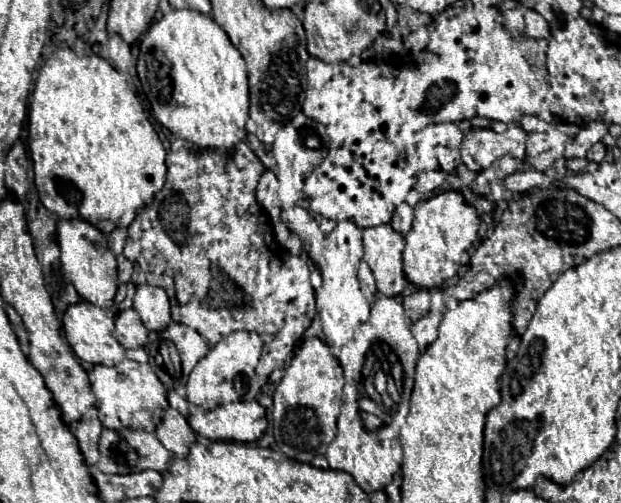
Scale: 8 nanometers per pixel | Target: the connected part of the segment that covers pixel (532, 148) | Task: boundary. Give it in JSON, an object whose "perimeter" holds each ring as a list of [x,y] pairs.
{"perimeter":[[[529,133],[527,137],[527,157],[535,157],[549,149],[545,133]]]}

